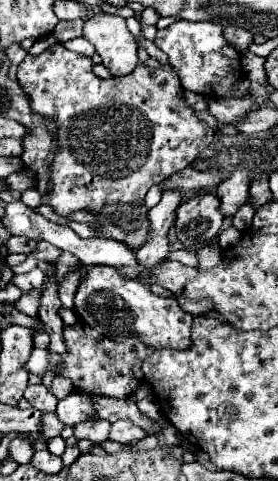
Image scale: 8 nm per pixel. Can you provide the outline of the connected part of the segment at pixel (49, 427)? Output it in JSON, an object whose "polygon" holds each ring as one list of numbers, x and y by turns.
{"polygon":[[46,413,46,415,42,415,42,433,48,437,48,439,52,439,52,437,58,437,60,433,62,433,62,429,64,429,64,425,60,423,60,419,56,417,56,413]]}

